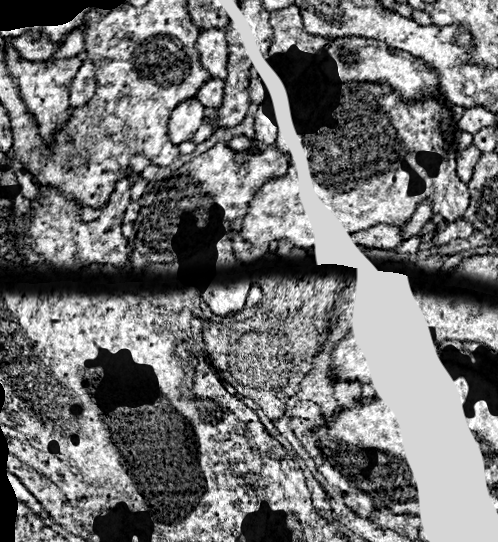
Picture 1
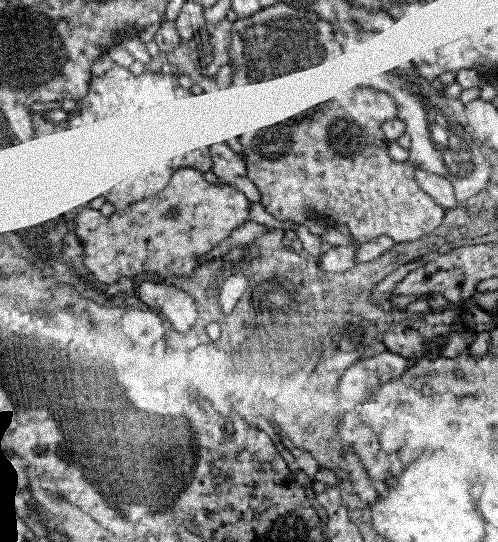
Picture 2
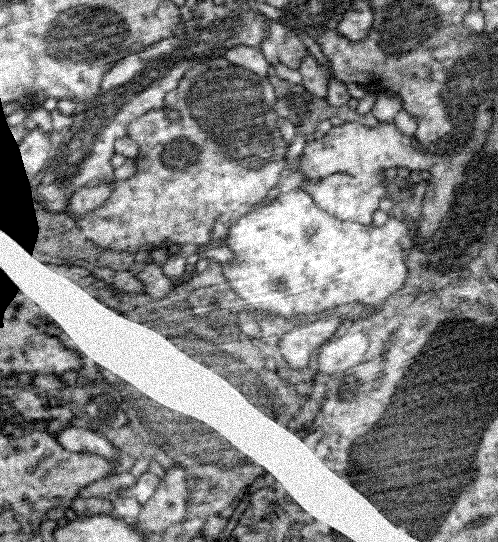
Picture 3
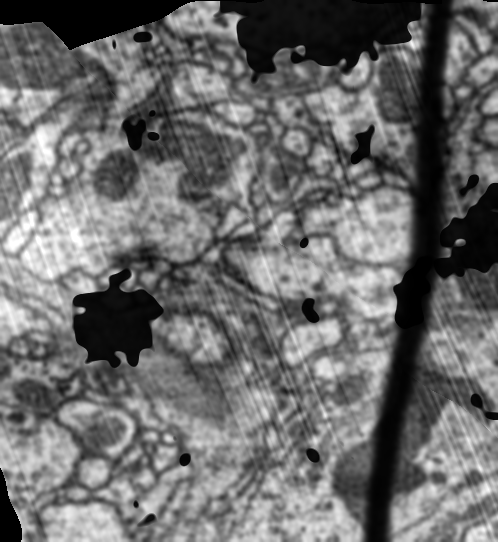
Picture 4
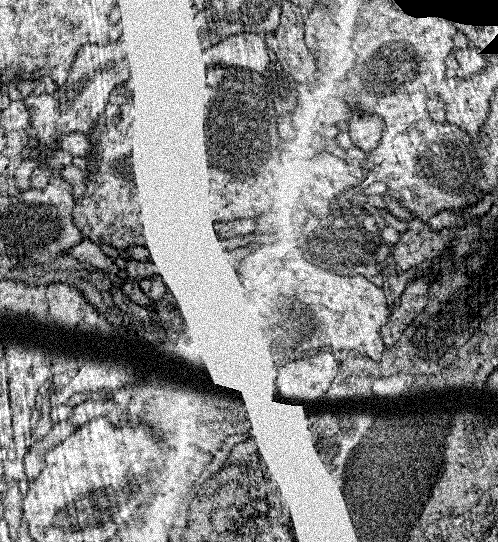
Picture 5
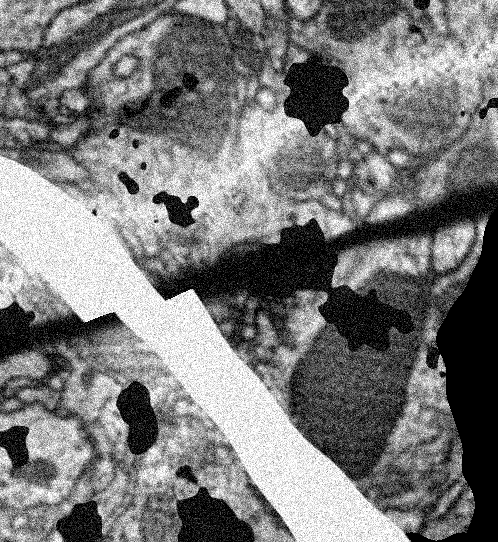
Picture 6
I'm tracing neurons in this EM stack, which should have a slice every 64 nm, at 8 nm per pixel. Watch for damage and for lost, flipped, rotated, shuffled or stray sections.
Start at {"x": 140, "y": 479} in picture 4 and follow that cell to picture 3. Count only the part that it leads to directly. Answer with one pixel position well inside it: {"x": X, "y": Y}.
{"x": 125, "y": 508}

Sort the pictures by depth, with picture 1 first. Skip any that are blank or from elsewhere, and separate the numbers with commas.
1, 5, 6, 3, 2, 4

